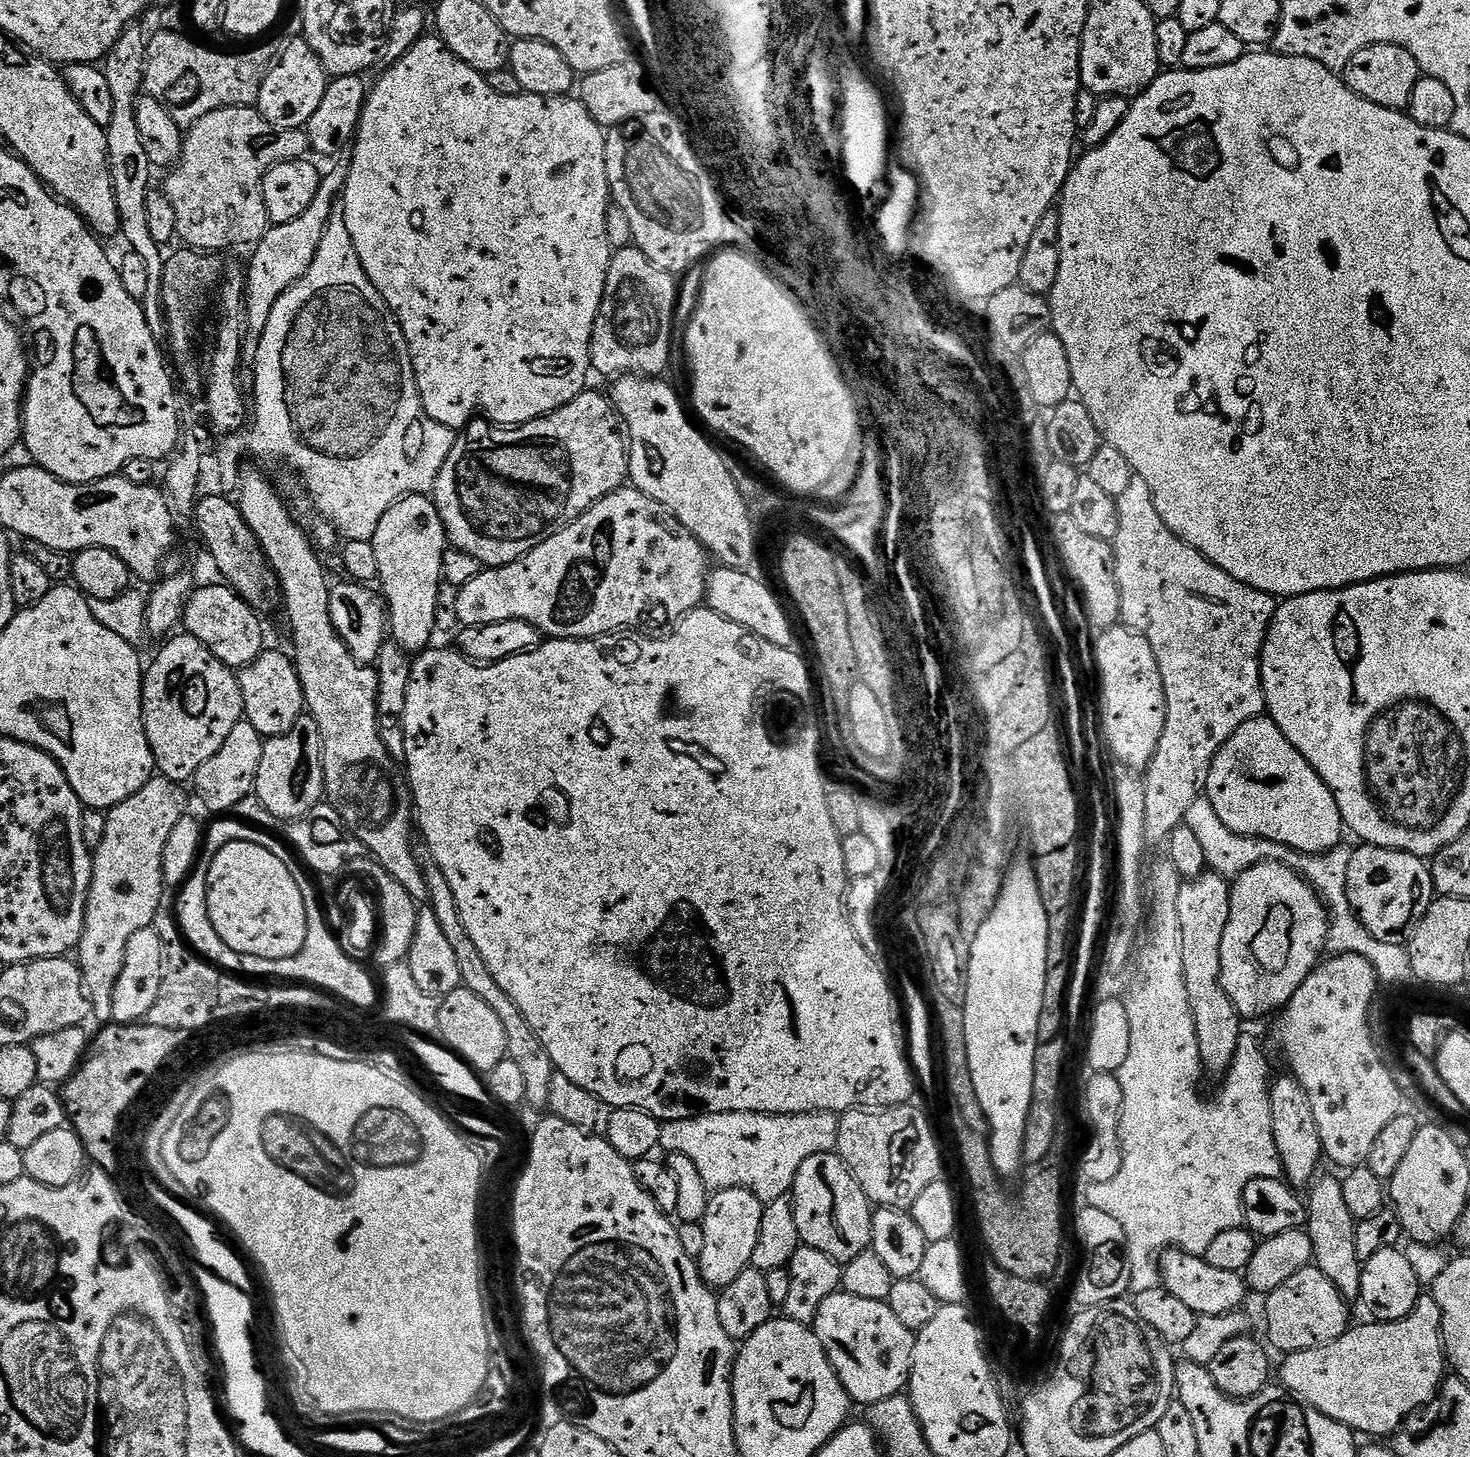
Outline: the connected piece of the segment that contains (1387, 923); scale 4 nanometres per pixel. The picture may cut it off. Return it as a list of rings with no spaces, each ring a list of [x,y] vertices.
[[[1357,847],[1350,858],[1346,886],[1362,926],[1383,944],[1407,945],[1434,899],[1431,867],[1421,857],[1389,848]]]

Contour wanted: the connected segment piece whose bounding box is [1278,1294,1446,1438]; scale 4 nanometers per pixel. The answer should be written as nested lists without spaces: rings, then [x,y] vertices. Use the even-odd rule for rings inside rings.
[[[1431,1294],[1421,1295],[1417,1304],[1414,1306],[1412,1313],[1408,1317],[1402,1318],[1401,1321],[1377,1323],[1367,1322],[1368,1324],[1360,1324],[1357,1326],[1349,1327],[1348,1331],[1344,1333],[1342,1338],[1338,1338],[1334,1342],[1330,1342],[1326,1346],[1318,1346],[1317,1348],[1311,1348],[1310,1350],[1302,1350],[1301,1352],[1289,1352],[1283,1357],[1284,1365],[1279,1365],[1278,1376],[1280,1372],[1279,1383],[1283,1385],[1285,1389],[1295,1399],[1299,1400],[1301,1404],[1318,1410],[1326,1418],[1330,1418],[1334,1422],[1344,1424],[1347,1428],[1352,1429],[1357,1434],[1363,1434],[1365,1432],[1368,1438],[1384,1438],[1380,1436],[1391,1437],[1393,1434],[1401,1431],[1405,1427],[1407,1418],[1411,1412],[1419,1413],[1421,1409],[1432,1403],[1436,1399],[1441,1384],[1446,1379],[1446,1357],[1444,1353],[1443,1338],[1441,1336],[1440,1323],[1442,1322],[1442,1313],[1439,1312],[1438,1302]]]

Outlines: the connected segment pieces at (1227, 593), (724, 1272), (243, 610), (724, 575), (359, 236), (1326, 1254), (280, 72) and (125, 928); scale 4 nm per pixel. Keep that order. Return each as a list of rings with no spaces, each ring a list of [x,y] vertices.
[[[1133,475],[1130,487],[1121,496],[1116,497],[1116,505],[1118,506],[1118,518],[1120,519],[1118,522],[1118,538],[1111,541],[1111,546],[1112,553],[1116,559],[1116,581],[1118,582],[1118,594],[1120,595],[1120,619],[1123,627],[1142,634],[1146,638],[1146,642],[1150,642],[1150,650],[1154,650],[1154,658],[1158,658],[1158,674],[1162,674],[1162,686],[1166,690],[1166,726],[1162,730],[1158,750],[1142,776],[1146,796],[1145,838],[1149,845],[1163,845],[1172,831],[1176,827],[1183,825],[1186,810],[1190,810],[1190,806],[1196,800],[1201,799],[1202,793],[1207,789],[1210,766],[1214,762],[1218,750],[1222,750],[1222,746],[1231,738],[1234,730],[1238,730],[1238,726],[1265,715],[1264,691],[1260,681],[1260,655],[1262,654],[1262,646],[1266,642],[1268,628],[1272,624],[1272,619],[1278,607],[1278,600],[1277,597],[1266,594],[1262,590],[1254,590],[1250,586],[1238,582],[1238,578],[1230,578],[1230,574],[1226,574],[1226,570],[1214,566],[1205,556],[1198,554],[1198,550],[1186,546],[1186,542],[1179,540],[1170,530],[1170,526],[1166,526],[1166,522],[1162,522],[1162,517],[1158,515],[1158,510],[1154,510],[1154,494],[1150,494],[1150,486],[1146,486],[1146,482],[1142,482],[1140,476]]]
[[[731,1188],[712,1192],[708,1197],[702,1226],[702,1254],[698,1257],[700,1277],[713,1290],[722,1290],[746,1270],[754,1258],[754,1246],[758,1246],[758,1229],[762,1227],[765,1201],[758,1199],[745,1188]]]
[[[227,583],[197,587],[184,608],[182,628],[187,635],[198,638],[227,668],[239,670],[250,666],[265,651],[261,617]]]
[[[713,567],[708,574],[707,608],[730,622],[738,622],[738,626],[750,630],[758,638],[774,642],[774,646],[792,648],[792,624],[788,621],[779,598],[750,573],[751,571],[743,568]]]
[[[425,34],[414,46],[410,46],[410,50],[401,60],[387,65],[383,70],[385,72],[381,74],[380,81],[376,85],[374,83],[371,85],[368,100],[364,104],[364,113],[356,131],[356,139],[350,148],[352,161],[350,162],[349,176],[346,178],[345,188],[342,193],[342,204],[344,200],[342,215],[346,218],[346,230],[350,230],[354,250],[358,254],[370,282],[376,287],[378,294],[382,294],[382,298],[388,303],[390,310],[396,316],[396,321],[402,326],[404,337],[410,350],[412,365],[414,366],[416,385],[420,391],[422,406],[426,410],[426,414],[430,418],[434,418],[434,422],[438,422],[442,426],[453,430],[463,430],[468,427],[470,421],[475,417],[472,416],[475,412],[485,412],[489,416],[485,417],[496,426],[525,424],[531,420],[537,420],[539,416],[548,416],[552,412],[557,412],[559,408],[569,404],[579,392],[585,391],[587,384],[584,383],[587,382],[588,376],[590,377],[592,331],[594,330],[594,322],[598,318],[598,310],[600,309],[602,294],[606,286],[606,274],[614,251],[606,238],[606,214],[610,207],[610,193],[608,191],[608,179],[606,178],[605,129],[601,128],[598,122],[594,122],[594,118],[586,110],[583,102],[579,98],[573,98],[571,95],[530,96],[521,94],[519,96],[503,96],[496,93],[489,86],[485,73],[476,72],[470,66],[466,66],[466,62],[462,62],[462,58],[454,55],[443,44],[439,35],[436,34]]]
[[[1321,1175],[1312,1181],[1306,1192],[1308,1205],[1308,1222],[1306,1231],[1312,1243],[1312,1259],[1314,1267],[1322,1270],[1334,1286],[1349,1302],[1356,1302],[1360,1297],[1360,1283],[1362,1282],[1362,1261],[1358,1258],[1356,1245],[1357,1221],[1346,1207],[1346,1197],[1342,1195],[1342,1183],[1332,1176]]]
[[[297,38],[283,45],[280,55],[276,57],[276,63],[262,82],[262,90],[258,94],[255,107],[262,114],[262,118],[266,118],[271,128],[304,128],[326,95],[329,79],[328,72],[322,66],[318,54],[314,54],[308,41]]]
[[[154,778],[138,790],[130,798],[116,804],[106,812],[106,835],[102,837],[102,846],[94,850],[92,858],[93,876],[89,886],[88,901],[85,904],[84,929],[78,945],[78,963],[84,979],[84,988],[88,991],[88,1006],[91,1015],[96,1016],[97,1025],[103,1026],[112,1020],[114,1010],[114,986],[122,974],[122,966],[126,962],[126,946],[134,934],[143,928],[151,928],[157,922],[160,903],[164,900],[164,871],[162,870],[162,854],[166,850],[166,838],[170,838],[170,830],[178,826],[178,822],[186,815],[184,808],[184,792],[175,780]]]

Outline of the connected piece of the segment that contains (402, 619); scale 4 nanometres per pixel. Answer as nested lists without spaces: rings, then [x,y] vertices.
[[[427,495],[405,496],[397,504],[390,506],[386,514],[382,514],[378,530],[374,530],[371,541],[374,555],[378,558],[378,585],[380,584],[379,591],[388,613],[391,639],[404,652],[419,654],[433,643],[432,635],[436,632],[436,607],[440,604],[440,588],[442,589],[442,558],[450,547],[435,499]]]

